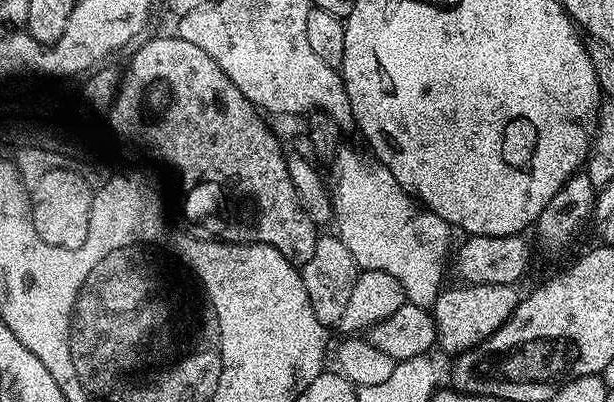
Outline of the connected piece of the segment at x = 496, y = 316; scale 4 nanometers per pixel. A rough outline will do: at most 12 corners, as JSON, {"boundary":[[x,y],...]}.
{"boundary":[[511,284],[443,289],[430,308],[437,347],[462,355],[521,300]]}

